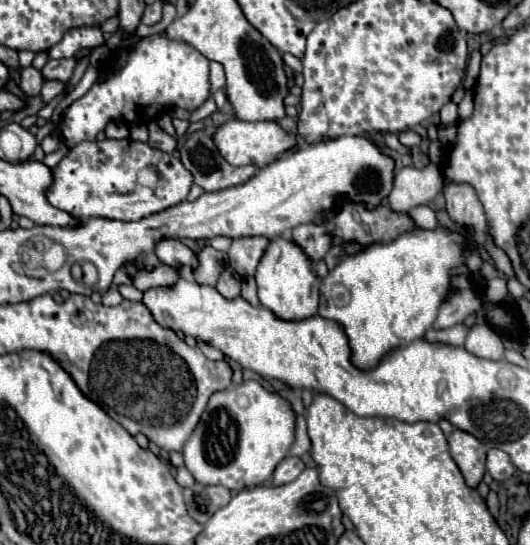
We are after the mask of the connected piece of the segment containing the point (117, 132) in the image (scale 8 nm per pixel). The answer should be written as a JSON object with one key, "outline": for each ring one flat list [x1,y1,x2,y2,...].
{"outline":[[109,122,105,128,107,138,127,138,129,136,129,126,123,122]]}

